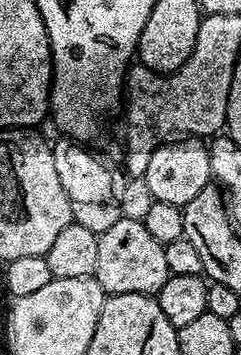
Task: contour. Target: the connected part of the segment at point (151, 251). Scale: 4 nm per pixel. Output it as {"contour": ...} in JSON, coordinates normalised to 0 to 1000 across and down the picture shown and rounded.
{"contour":[[[502,606],[490,628],[407,665],[407,741],[390,772],[398,792],[427,808],[436,828],[606,825],[643,831],[664,823],[705,775],[689,752],[689,707],[622,651],[606,651],[577,608]]]}

